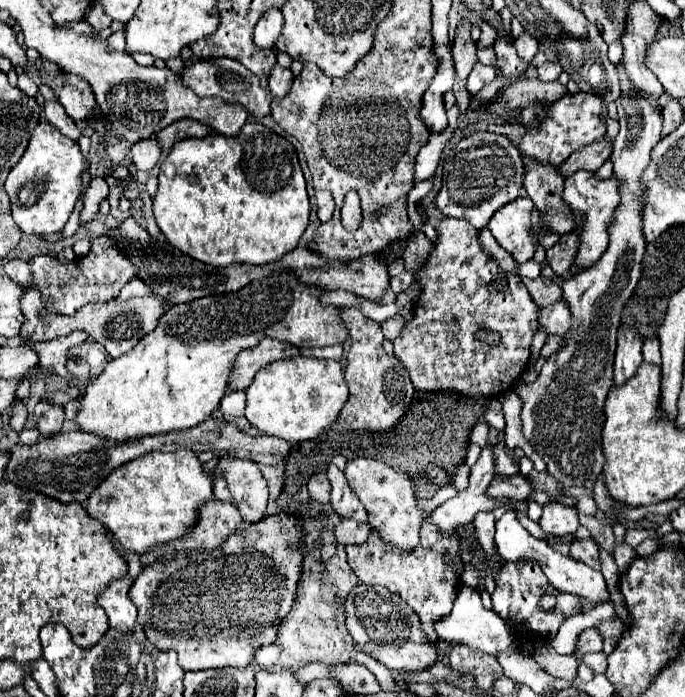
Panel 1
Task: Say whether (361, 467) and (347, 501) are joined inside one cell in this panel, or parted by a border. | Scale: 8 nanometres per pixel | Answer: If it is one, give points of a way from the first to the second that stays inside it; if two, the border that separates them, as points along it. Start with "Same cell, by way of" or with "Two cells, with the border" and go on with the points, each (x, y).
Two cells, with the border (344, 471), (349, 486), (357, 494), (366, 510), (366, 522)

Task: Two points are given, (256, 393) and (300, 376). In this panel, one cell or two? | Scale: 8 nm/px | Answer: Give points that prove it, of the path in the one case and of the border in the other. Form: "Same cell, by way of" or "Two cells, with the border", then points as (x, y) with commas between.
Same cell, by way of (278, 390)

